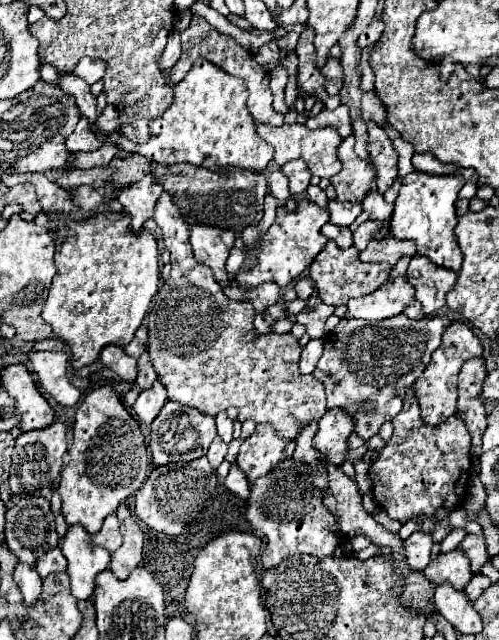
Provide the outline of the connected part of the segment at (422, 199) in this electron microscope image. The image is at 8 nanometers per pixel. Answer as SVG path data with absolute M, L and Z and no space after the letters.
M411 172L403 178L403 186L395 200L395 212L391 218L391 236L397 240L413 240L417 254L427 256L431 262L459 274L463 254L455 240L453 228L457 226L455 202L463 188L463 176L435 176L425 172Z

